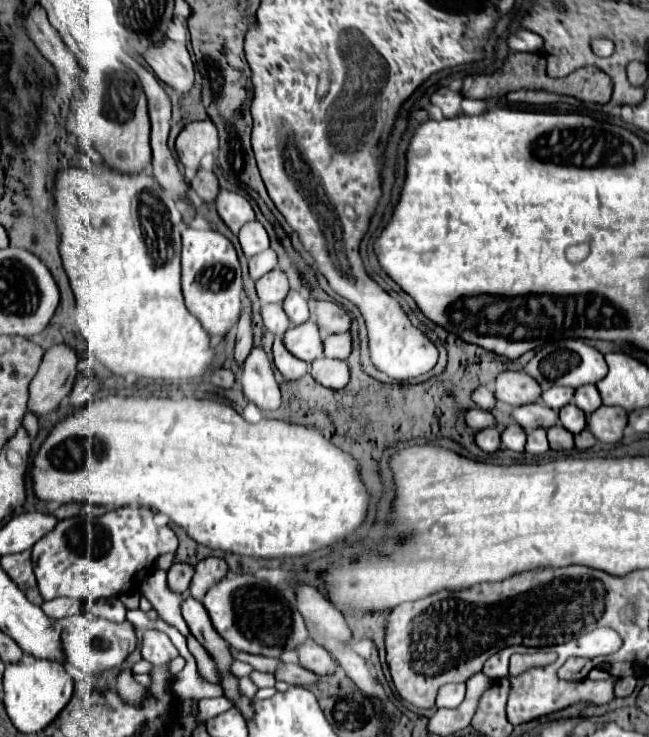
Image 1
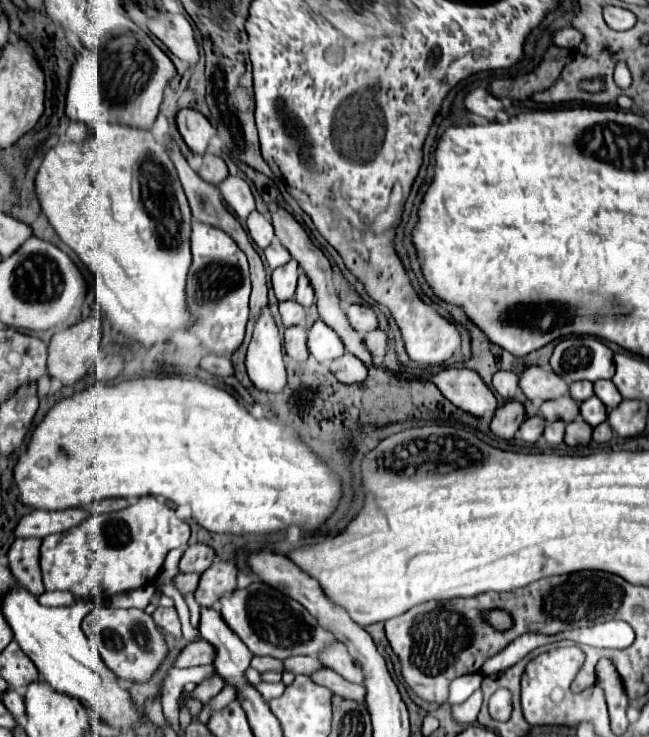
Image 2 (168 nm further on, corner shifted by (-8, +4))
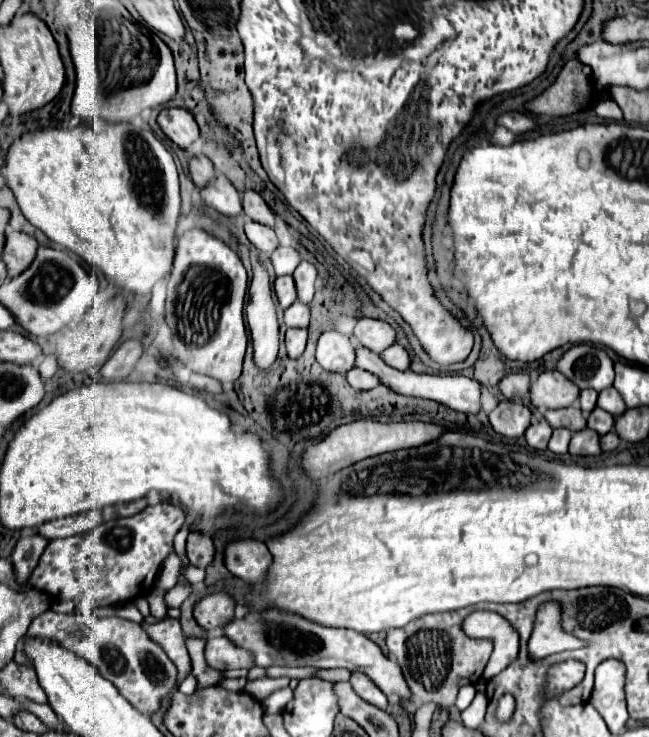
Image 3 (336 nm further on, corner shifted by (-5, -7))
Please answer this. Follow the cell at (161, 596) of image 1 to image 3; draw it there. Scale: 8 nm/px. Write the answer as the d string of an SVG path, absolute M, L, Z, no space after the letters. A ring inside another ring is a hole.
M185 566L185 570L183 570L183 574L187 576L187 580L193 584L193 586L199 586L199 584L203 584L203 580L205 580L205 572L201 570L201 568L195 568L195 566Z

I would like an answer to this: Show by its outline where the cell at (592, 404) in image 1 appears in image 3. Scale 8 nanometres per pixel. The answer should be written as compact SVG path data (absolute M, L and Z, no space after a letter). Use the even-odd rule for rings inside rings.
M611 386L611 388L605 388L603 392L599 392L599 400L597 400L597 406L611 412L615 418L623 414L623 410L627 410L621 394Z

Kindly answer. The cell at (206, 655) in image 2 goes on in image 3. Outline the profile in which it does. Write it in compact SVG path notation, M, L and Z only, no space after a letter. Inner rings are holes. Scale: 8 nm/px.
M215 636L207 640L205 648L207 664L217 670L231 670L231 668L253 668L255 660L251 652L243 650L241 646L233 644L227 636Z

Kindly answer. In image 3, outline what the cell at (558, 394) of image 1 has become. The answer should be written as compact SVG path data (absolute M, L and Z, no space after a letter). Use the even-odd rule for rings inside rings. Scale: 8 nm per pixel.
M587 388L587 390L581 390L581 396L579 396L579 402L581 402L581 408L585 414L589 414L595 406L597 406L597 392L593 388Z

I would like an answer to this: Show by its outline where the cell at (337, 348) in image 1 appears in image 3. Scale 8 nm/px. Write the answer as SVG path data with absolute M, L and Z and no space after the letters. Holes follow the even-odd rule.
M393 344L391 348L387 348L387 352L383 352L381 356L383 356L383 360L389 366L393 366L397 370L409 370L411 368L411 356L409 356L409 352L403 346L399 346L399 344Z

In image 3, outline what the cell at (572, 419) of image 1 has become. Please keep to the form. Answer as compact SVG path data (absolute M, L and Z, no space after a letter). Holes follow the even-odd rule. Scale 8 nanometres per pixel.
M595 408L595 412L591 412L589 418L587 418L587 426L589 426L591 430L599 432L601 436L607 434L607 432L613 428L613 422L615 422L613 416L611 416L609 412L603 412L601 408Z

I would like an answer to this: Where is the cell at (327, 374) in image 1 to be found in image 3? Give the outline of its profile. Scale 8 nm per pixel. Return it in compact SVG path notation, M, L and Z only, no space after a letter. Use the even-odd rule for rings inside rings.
M353 368L351 372L347 372L347 382L353 386L353 388L359 388L359 390L371 390L375 388L379 382L379 378L367 370L361 370L361 368Z

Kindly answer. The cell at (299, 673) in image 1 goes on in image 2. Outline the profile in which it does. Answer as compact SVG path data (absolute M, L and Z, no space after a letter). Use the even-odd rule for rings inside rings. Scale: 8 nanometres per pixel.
M318 669L310 675L310 679L318 685L324 685L328 687L332 693L338 693L340 697L350 697L354 701L362 701L364 703L364 689L362 685L354 685L354 683L348 683L344 677L340 677L338 673L334 673L332 669Z

